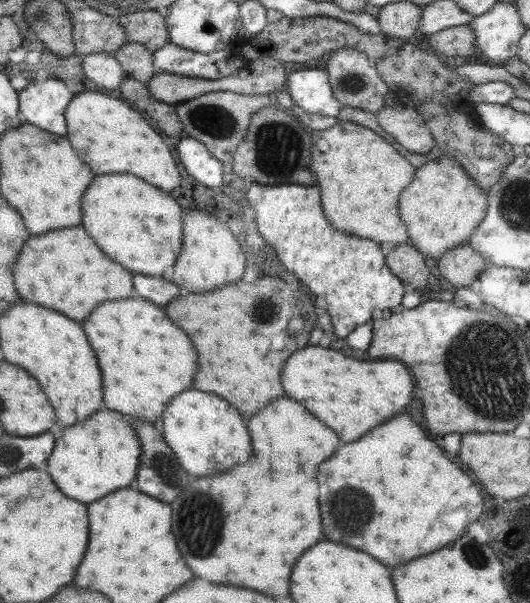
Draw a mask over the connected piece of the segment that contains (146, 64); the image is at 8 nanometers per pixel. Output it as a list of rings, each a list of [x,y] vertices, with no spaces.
[[[125,42],[113,52],[113,55],[121,65],[124,76],[135,79],[139,83],[149,82],[156,71],[153,66],[152,53],[143,45]]]

